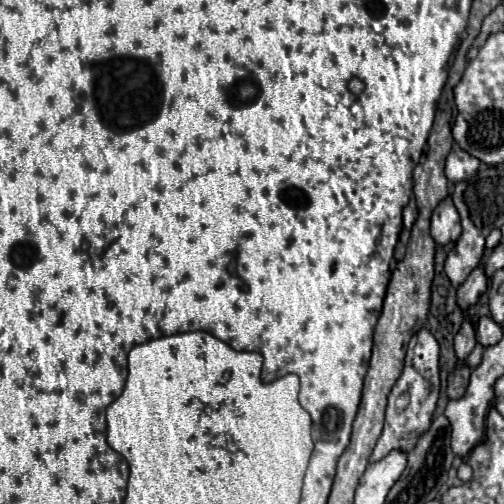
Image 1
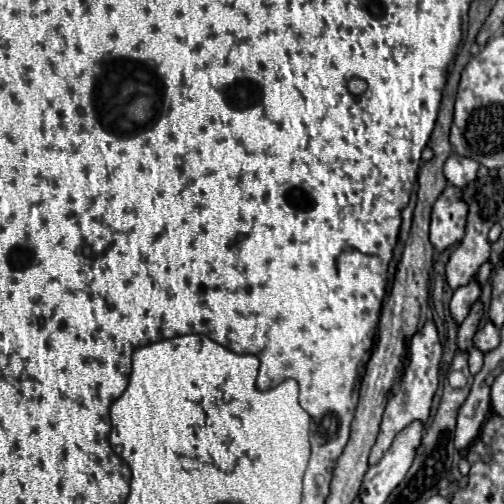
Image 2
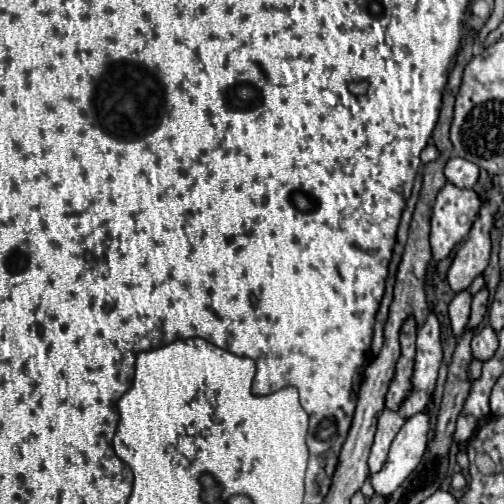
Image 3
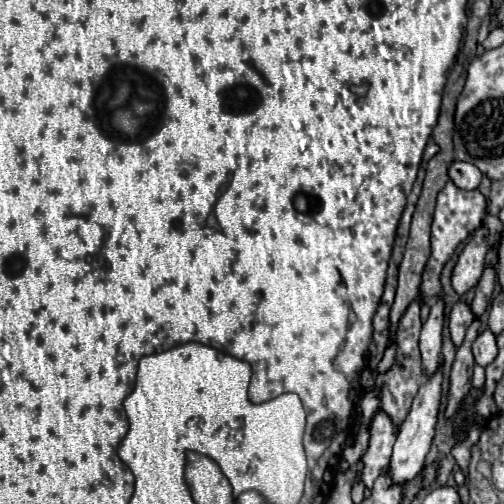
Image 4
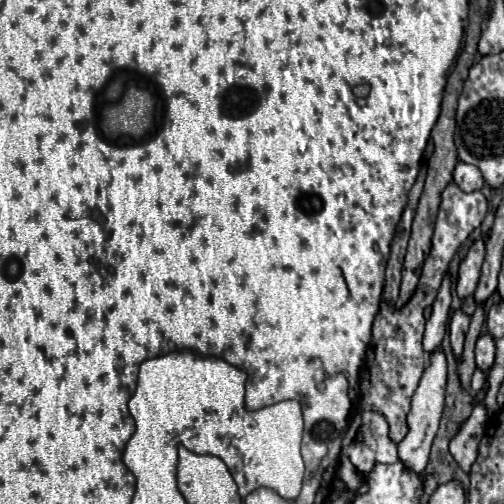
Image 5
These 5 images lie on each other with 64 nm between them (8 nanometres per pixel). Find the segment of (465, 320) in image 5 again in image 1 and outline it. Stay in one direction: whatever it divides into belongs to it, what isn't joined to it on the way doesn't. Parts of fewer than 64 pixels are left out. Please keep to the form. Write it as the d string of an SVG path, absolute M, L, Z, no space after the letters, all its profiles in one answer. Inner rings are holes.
M478 266L468 280L458 286L456 290L456 302L460 306L460 310L466 310L470 306L474 306L478 302L478 298L486 292L486 276L484 276L484 266Z

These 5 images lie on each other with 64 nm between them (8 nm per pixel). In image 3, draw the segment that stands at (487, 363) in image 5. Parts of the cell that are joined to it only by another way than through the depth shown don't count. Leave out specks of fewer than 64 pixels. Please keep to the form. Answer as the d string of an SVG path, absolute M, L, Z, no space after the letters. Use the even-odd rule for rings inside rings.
M486 326L486 328L482 328L480 332L474 334L474 338L472 338L472 354L474 354L476 360L486 362L496 354L496 350L498 350L498 336L490 326Z

